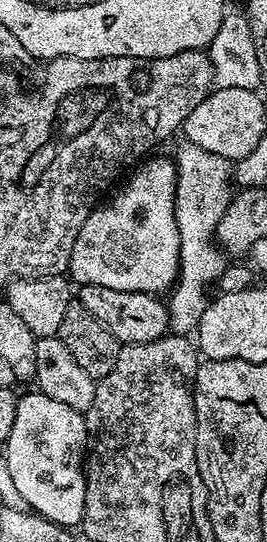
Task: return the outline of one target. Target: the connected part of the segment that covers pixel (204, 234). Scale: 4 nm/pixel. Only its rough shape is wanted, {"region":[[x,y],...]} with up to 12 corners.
{"region":[[183,138],[170,333],[189,336],[227,265],[216,232],[235,166]]}

